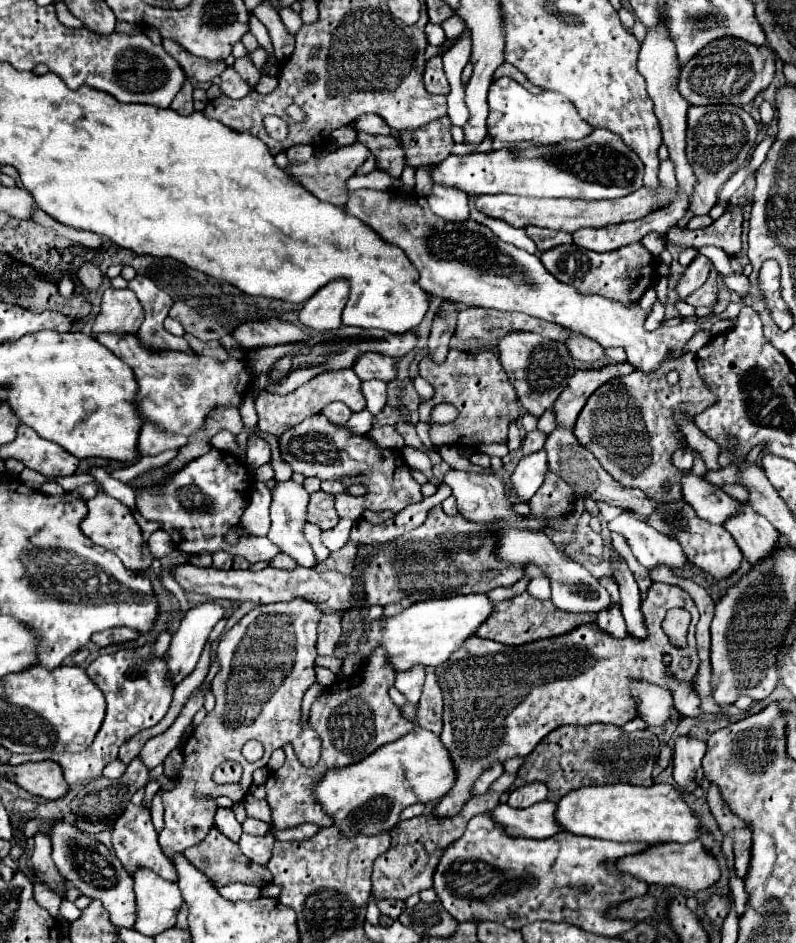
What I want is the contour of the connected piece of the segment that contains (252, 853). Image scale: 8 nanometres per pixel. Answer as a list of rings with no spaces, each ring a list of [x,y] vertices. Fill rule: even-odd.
[[[266,832],[266,836],[248,836],[248,834],[242,834],[240,838],[240,848],[242,852],[256,864],[266,864],[272,856],[272,848],[276,844],[276,838],[270,832]]]

